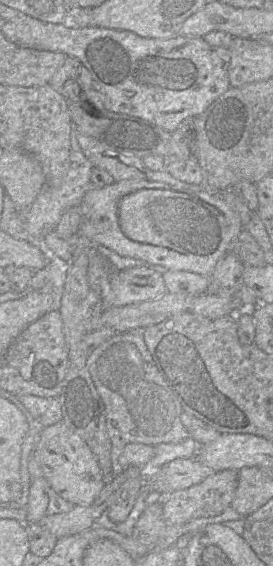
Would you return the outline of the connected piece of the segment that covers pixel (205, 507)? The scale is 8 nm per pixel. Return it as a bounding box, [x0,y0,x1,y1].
[163,470,238,526]

